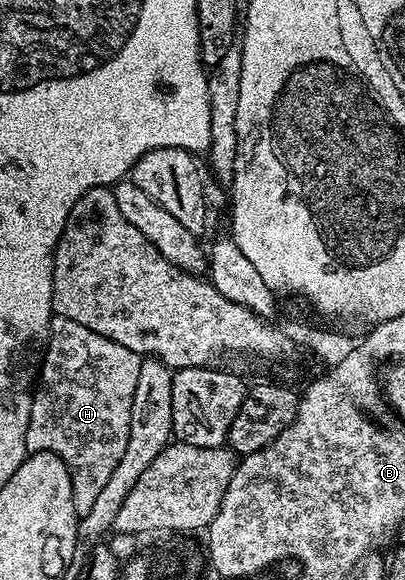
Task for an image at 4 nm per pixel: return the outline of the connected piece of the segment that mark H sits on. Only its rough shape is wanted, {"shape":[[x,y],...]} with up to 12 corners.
{"shape":[[57,315],[27,454],[92,511],[128,447],[143,358]]}

